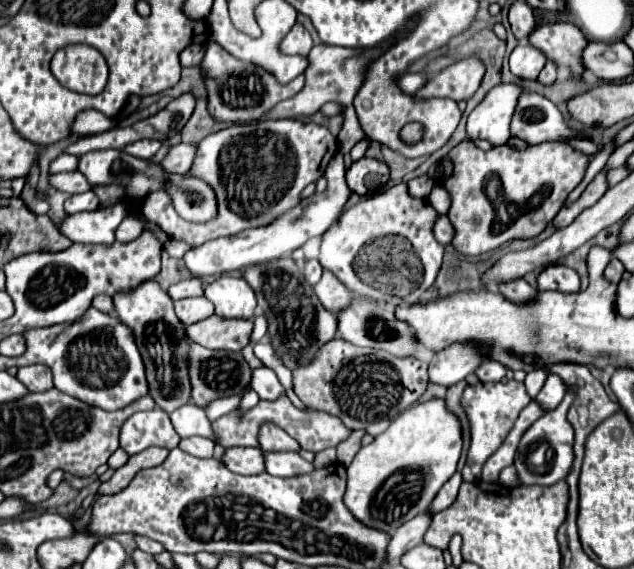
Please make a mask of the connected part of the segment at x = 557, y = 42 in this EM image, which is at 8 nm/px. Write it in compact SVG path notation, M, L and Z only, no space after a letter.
M569 22L541 24L529 34L529 44L539 48L549 60L557 62L557 66L567 64L573 74L581 74L581 50L587 46L587 38L583 32Z

